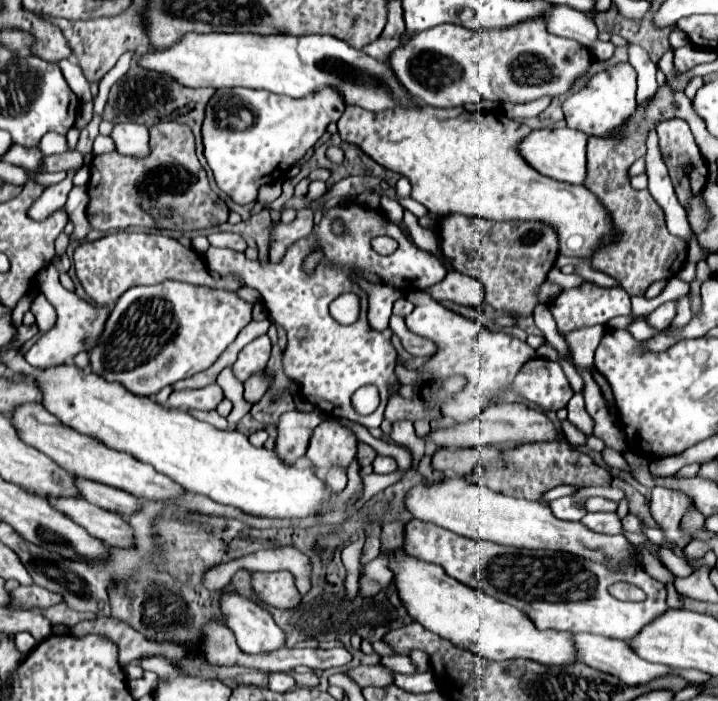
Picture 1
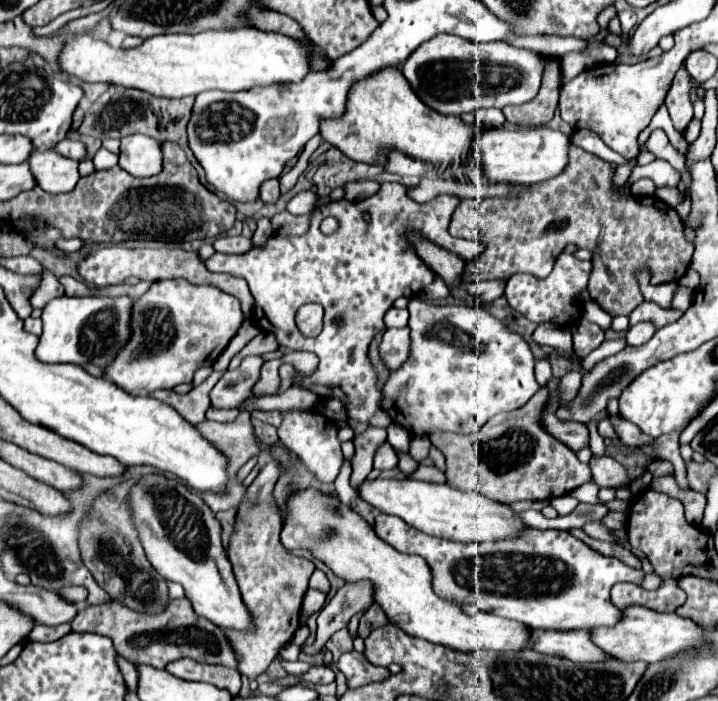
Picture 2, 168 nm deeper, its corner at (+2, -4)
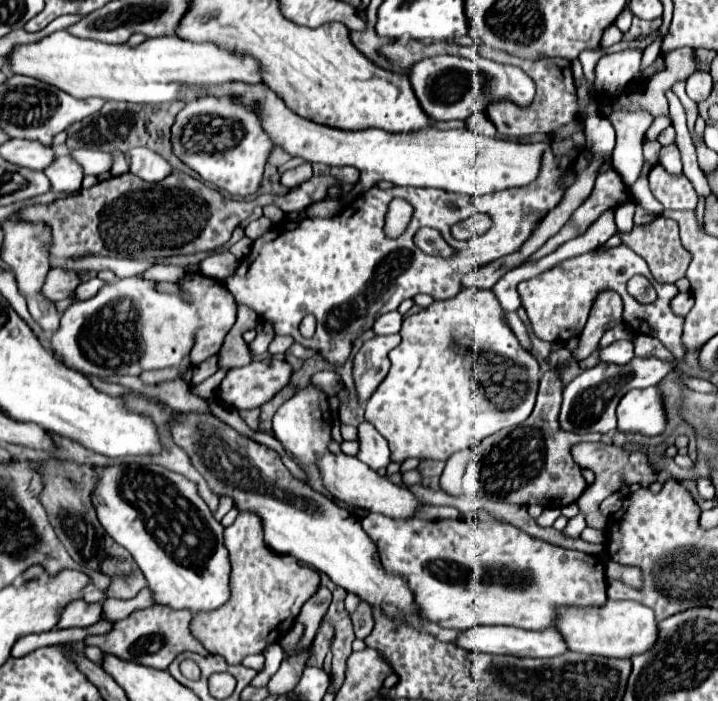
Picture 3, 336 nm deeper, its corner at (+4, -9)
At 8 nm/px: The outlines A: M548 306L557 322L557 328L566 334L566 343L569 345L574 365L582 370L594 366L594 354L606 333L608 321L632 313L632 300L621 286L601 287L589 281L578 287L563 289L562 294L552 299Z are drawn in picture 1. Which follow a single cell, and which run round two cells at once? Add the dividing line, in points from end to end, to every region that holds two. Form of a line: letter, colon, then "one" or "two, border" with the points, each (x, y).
A: two, border (605, 325), (596, 324), (572, 329), (566, 335)

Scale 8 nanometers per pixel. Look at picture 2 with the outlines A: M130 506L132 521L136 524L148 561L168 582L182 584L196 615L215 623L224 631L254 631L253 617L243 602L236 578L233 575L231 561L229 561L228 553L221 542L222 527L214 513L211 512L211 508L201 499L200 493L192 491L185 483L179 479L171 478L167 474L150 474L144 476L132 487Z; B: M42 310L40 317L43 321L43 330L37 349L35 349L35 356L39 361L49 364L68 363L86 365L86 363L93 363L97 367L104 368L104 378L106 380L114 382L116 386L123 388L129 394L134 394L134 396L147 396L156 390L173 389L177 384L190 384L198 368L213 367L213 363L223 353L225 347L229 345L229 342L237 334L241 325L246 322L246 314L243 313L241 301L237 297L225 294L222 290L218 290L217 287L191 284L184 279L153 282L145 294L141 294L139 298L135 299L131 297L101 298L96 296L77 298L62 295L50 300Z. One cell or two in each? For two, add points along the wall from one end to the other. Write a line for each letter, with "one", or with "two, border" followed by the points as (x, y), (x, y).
A: one
B: two, border (132, 299), (128, 323), (129, 335), (126, 341), (114, 353), (114, 357), (103, 367)

